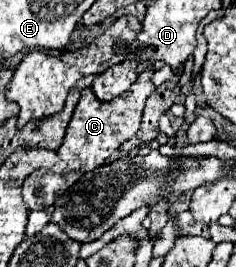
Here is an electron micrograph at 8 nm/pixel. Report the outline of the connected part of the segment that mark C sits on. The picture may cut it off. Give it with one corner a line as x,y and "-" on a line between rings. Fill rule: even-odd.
147,69
139,73
137,81
119,97
113,101
99,101
91,87
81,89
81,99
73,111
73,117
69,121
65,139
61,147
57,149
57,155
61,161
53,169
35,169
23,183
23,199
29,209
49,209
59,195
63,195
85,171
95,169
97,165
103,165
107,157
119,149
119,145
127,139
131,139
141,123
141,113
143,113
143,103
155,89
151,85
153,71

